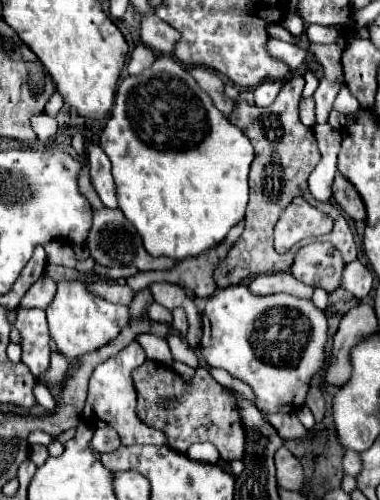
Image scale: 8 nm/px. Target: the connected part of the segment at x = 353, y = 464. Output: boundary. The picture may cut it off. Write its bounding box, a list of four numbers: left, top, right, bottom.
[343,450,361,476]

